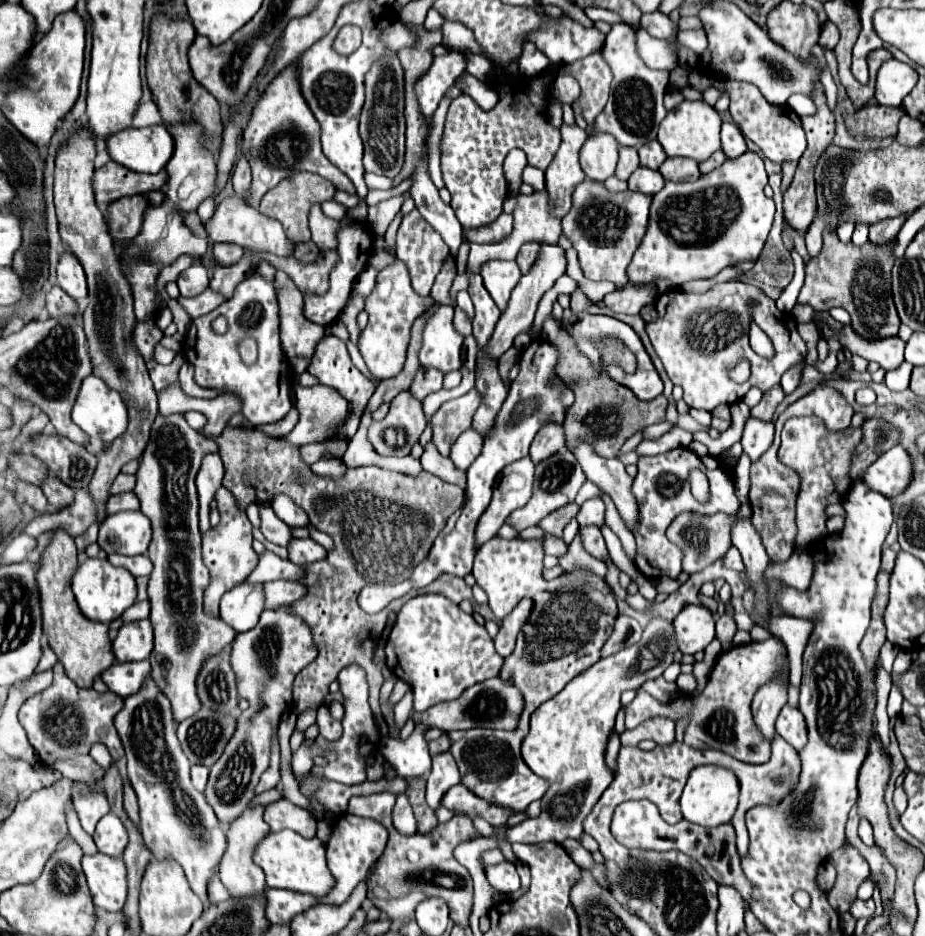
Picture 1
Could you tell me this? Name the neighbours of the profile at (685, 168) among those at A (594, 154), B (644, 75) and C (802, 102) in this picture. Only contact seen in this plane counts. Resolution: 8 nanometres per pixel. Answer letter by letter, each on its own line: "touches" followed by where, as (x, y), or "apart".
A: apart
B: apart
C: apart

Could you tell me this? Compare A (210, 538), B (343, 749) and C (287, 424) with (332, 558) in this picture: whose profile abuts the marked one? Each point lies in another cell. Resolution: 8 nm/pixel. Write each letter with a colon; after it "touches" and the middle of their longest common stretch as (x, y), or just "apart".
A: touches (234, 497)
B: touches (367, 694)
C: touches (266, 433)

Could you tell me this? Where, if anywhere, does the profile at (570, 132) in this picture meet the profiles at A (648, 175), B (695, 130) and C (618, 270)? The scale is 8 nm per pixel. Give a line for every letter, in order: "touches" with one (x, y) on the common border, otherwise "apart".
A: apart
B: apart
C: touches (571, 197)

